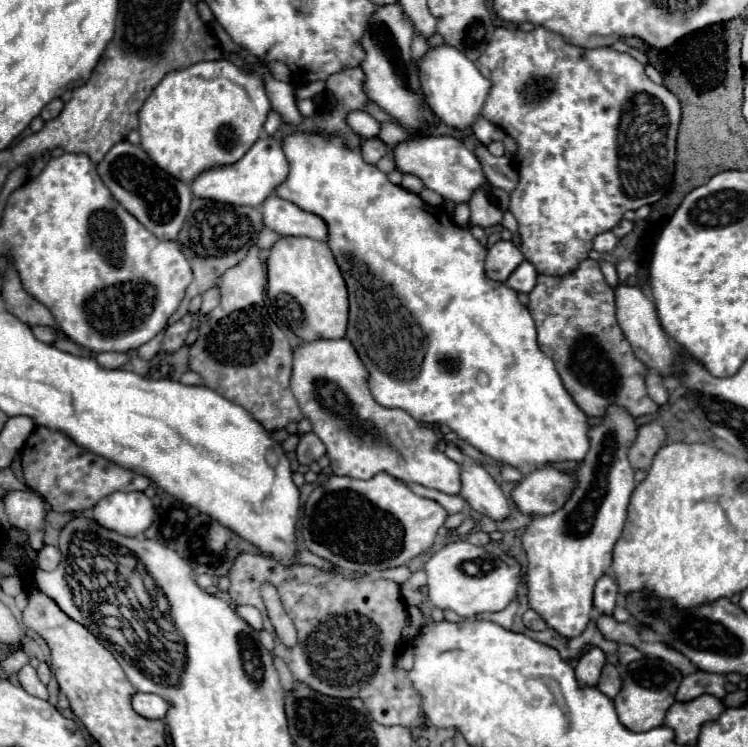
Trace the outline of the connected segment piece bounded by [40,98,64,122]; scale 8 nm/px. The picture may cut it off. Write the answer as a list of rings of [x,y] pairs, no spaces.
[[[56,98],[56,100],[52,100],[52,102],[50,102],[50,104],[44,108],[44,112],[40,114],[40,118],[42,118],[44,122],[48,122],[48,120],[56,118],[56,116],[62,112],[62,108],[64,108],[62,100],[60,100],[60,98]]]

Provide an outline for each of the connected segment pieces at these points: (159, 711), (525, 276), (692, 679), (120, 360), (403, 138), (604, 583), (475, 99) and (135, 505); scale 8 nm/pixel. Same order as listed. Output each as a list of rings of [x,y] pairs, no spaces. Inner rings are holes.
[[[138,692],[132,696],[132,706],[140,716],[152,718],[152,720],[164,720],[168,714],[168,708],[170,708],[168,702],[162,700],[160,696],[144,694],[144,692]]]
[[[524,260],[524,262],[512,272],[512,276],[506,280],[506,286],[512,288],[514,292],[530,294],[532,288],[536,286],[536,278],[538,278],[536,268],[534,268],[528,260]]]
[[[694,672],[692,676],[686,676],[676,692],[676,702],[690,702],[702,694],[712,694],[720,700],[726,698],[726,690],[724,690],[724,682],[726,678],[720,674],[710,674],[710,672]]]
[[[104,352],[104,354],[98,354],[96,356],[96,362],[102,366],[102,368],[120,368],[124,362],[128,360],[128,354],[124,352]]]
[[[382,124],[380,138],[386,142],[386,146],[388,146],[390,150],[394,150],[398,144],[404,144],[404,142],[412,140],[410,132],[404,130],[404,128],[398,126],[398,124]]]
[[[604,574],[598,582],[596,582],[596,590],[594,590],[594,606],[598,612],[602,614],[612,614],[614,606],[618,600],[618,584]]]
[[[448,46],[432,48],[428,56],[422,60],[418,76],[428,106],[442,124],[454,130],[466,130],[482,116],[482,108],[490,94],[492,82],[480,76],[474,62],[470,62],[462,52],[456,52],[456,48],[448,48]]]
[[[112,492],[94,506],[94,522],[120,536],[136,538],[152,524],[154,506],[144,492]]]

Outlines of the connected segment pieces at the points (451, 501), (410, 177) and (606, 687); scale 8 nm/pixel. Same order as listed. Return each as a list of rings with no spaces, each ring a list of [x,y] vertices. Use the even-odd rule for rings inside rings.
[[[408,484],[412,490],[416,488],[416,494],[424,496],[424,498],[430,498],[430,500],[436,500],[438,504],[442,504],[450,514],[456,514],[456,512],[462,512],[466,508],[466,500],[462,498],[462,494],[444,494],[440,490],[430,490],[430,488],[424,488],[420,484]]]
[[[404,174],[404,178],[402,178],[402,184],[400,184],[402,188],[406,188],[406,190],[410,190],[410,192],[414,192],[414,194],[418,194],[422,188],[424,188],[424,184],[422,184],[422,180],[418,178],[418,176],[414,176],[414,174]]]
[[[606,664],[606,666],[604,666],[602,676],[600,676],[600,682],[598,682],[598,688],[600,688],[600,692],[604,692],[608,698],[614,698],[614,696],[620,692],[622,680],[618,678],[616,666],[612,666],[612,664]]]

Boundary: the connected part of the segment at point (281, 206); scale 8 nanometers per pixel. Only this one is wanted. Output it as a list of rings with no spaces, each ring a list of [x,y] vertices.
[[[276,194],[270,196],[260,210],[266,228],[278,232],[280,236],[306,236],[322,242],[328,240],[328,226],[320,216],[298,208]]]

